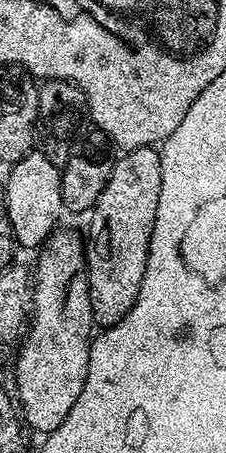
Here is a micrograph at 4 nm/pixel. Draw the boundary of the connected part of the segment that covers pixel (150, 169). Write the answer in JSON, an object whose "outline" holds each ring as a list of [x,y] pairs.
{"outline":[[[155,147],[130,148],[123,153],[120,161],[112,164],[112,173],[106,182],[106,190],[98,198],[90,213],[92,225],[86,235],[86,291],[92,307],[92,318],[97,325],[117,324],[134,306],[142,290],[142,278],[148,265],[150,238],[160,215],[162,194],[162,166],[160,154]]]}

